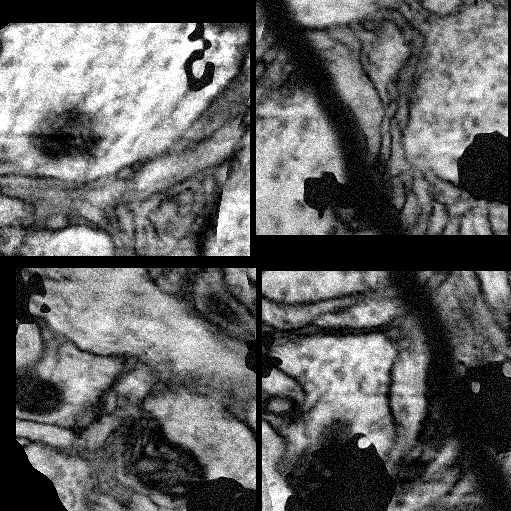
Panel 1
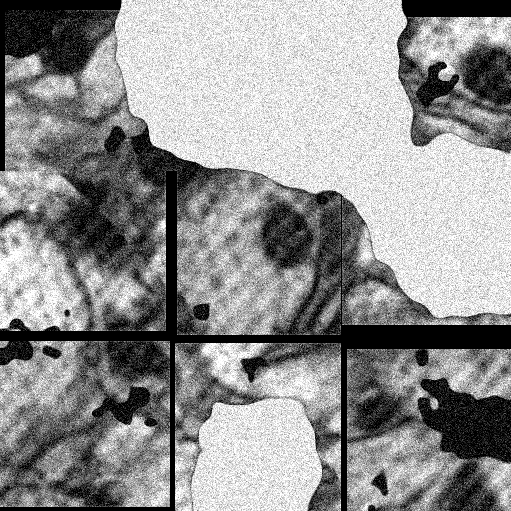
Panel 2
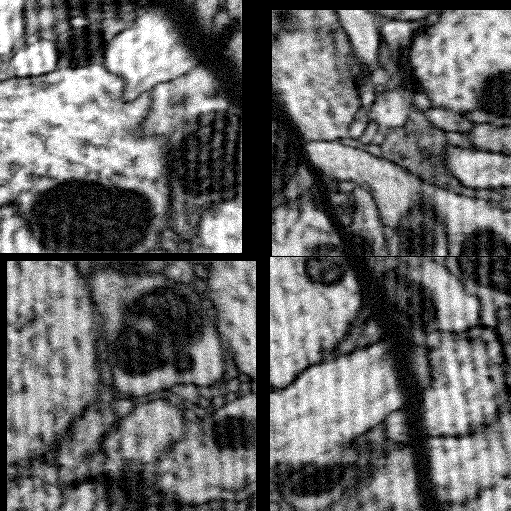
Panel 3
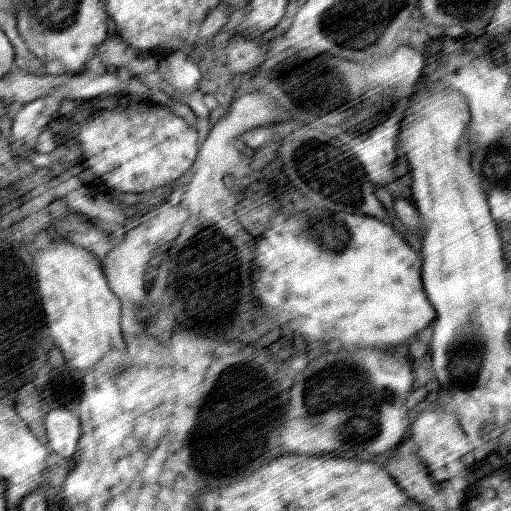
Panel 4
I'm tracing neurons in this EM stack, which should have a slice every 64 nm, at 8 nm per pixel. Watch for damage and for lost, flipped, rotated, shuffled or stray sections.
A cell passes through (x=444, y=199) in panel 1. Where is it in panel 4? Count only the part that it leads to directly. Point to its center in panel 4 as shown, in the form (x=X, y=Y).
(x=177, y=69)

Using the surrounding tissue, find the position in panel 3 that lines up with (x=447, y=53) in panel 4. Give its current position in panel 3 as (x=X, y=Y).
(x=482, y=351)

